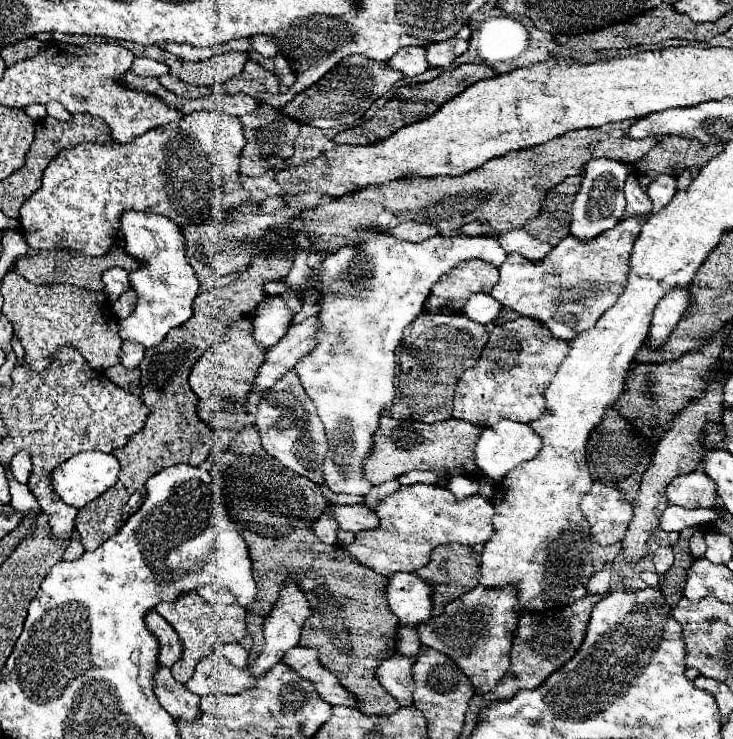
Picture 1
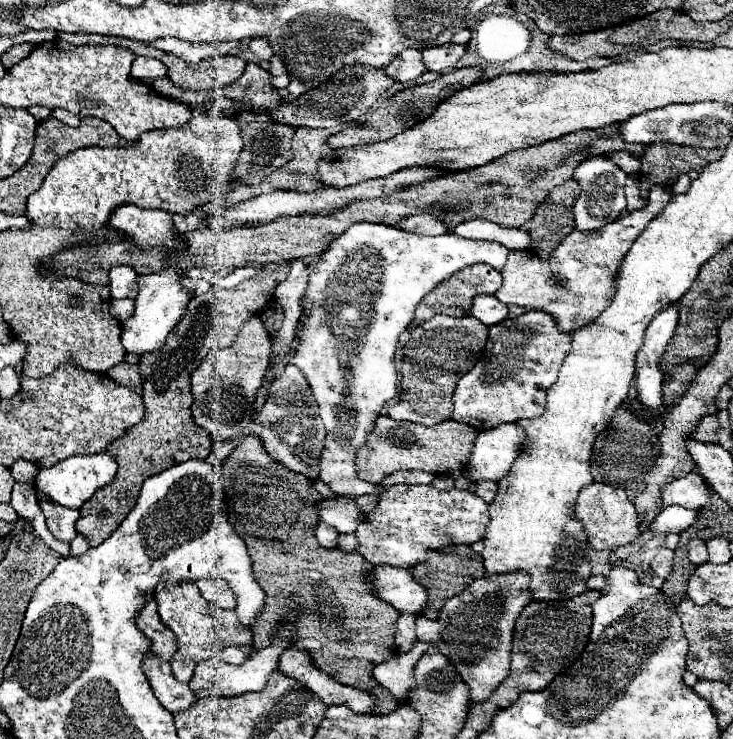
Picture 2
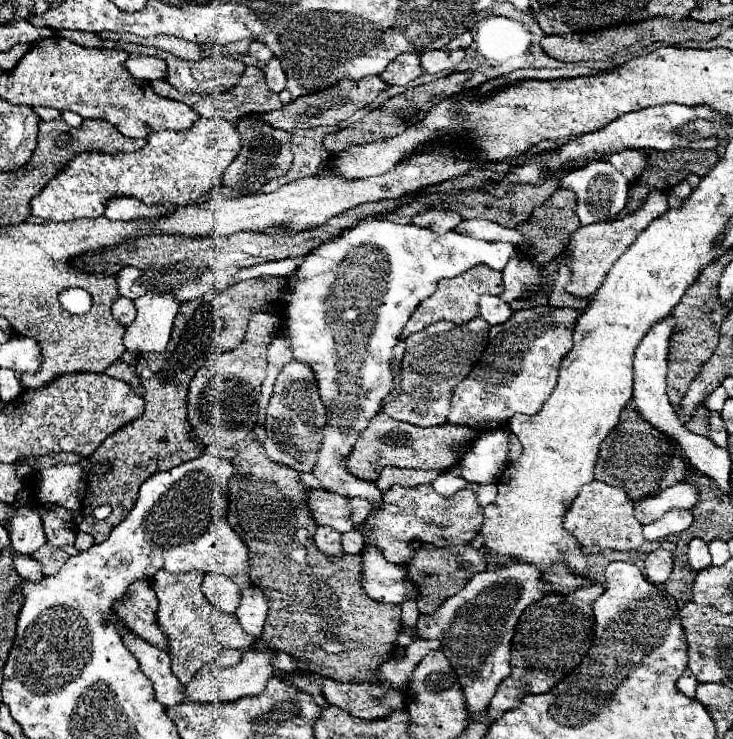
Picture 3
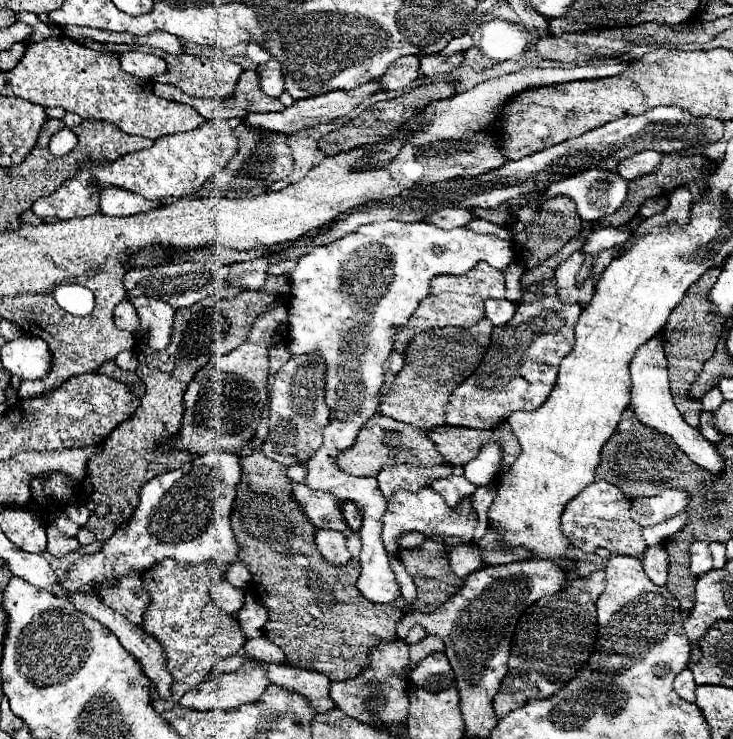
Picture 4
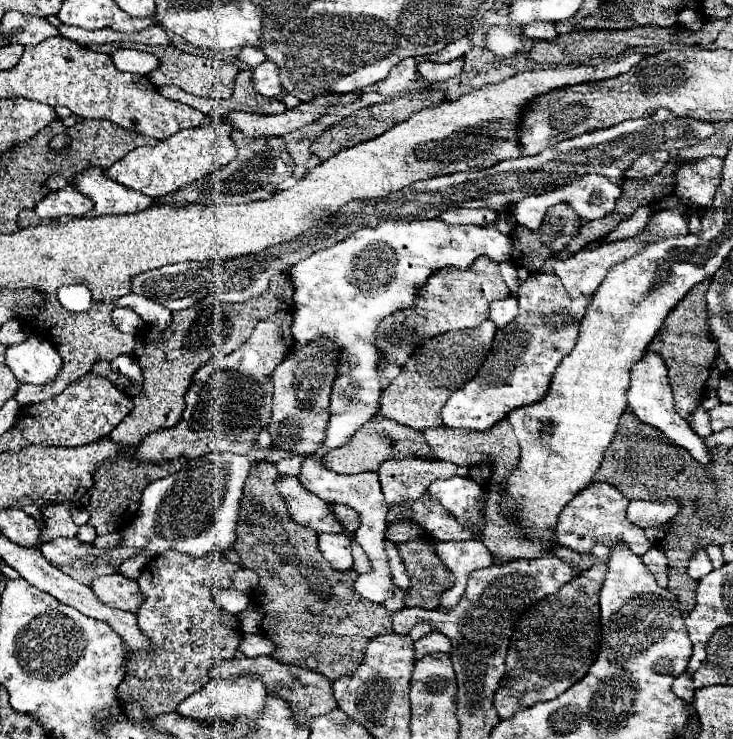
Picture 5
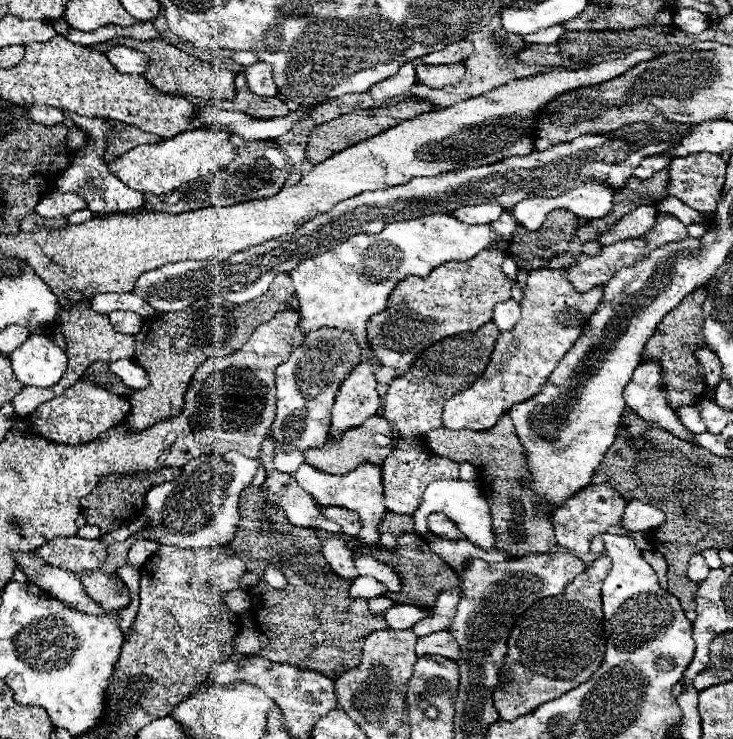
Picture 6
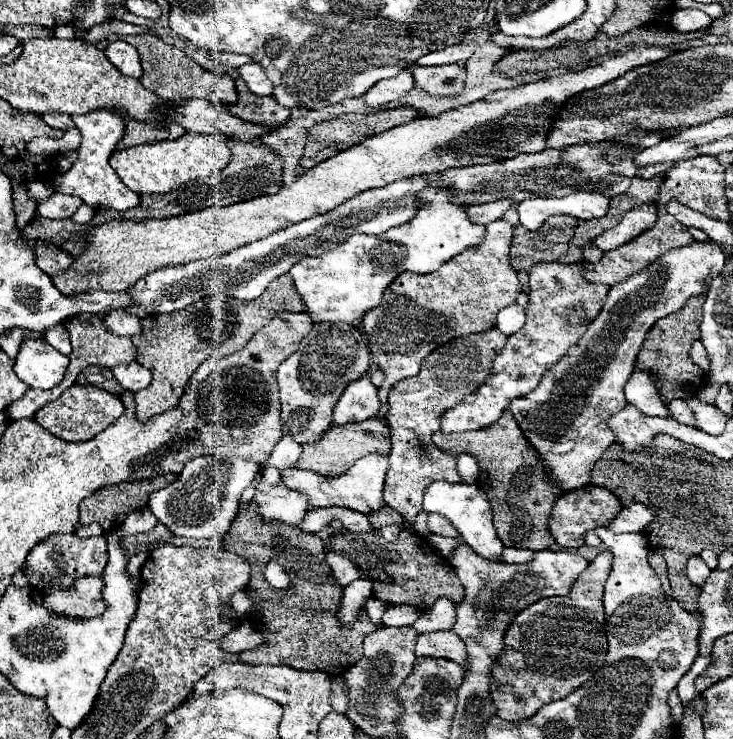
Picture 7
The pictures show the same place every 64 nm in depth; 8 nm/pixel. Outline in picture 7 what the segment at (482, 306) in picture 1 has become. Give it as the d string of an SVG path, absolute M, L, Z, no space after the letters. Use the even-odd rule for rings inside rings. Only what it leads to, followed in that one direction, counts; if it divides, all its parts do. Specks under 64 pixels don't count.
M518 304L506 306L504 310L500 310L498 320L496 320L496 328L506 336L516 334L516 330L520 330L524 324L526 324L526 312Z

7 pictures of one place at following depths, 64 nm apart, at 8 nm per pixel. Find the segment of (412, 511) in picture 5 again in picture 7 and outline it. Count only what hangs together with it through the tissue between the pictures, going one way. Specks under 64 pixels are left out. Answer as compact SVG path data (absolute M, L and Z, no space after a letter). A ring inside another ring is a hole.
M428 514L428 530L432 534L440 534L440 536L450 536L450 538L458 536L456 528L440 514Z

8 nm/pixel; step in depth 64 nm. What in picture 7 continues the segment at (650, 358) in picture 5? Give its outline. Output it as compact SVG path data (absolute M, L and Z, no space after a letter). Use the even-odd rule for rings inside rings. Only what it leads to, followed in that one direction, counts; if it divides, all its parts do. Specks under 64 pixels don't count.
M634 372L624 386L624 394L626 402L636 406L640 412L650 416L668 416L668 408L662 402L650 374Z

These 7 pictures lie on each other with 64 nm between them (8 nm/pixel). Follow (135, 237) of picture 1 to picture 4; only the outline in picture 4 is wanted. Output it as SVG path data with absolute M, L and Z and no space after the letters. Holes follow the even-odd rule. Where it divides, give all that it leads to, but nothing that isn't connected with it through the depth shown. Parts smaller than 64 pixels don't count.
M100 186L98 190L100 190L98 192L100 214L106 214L106 216L132 216L132 214L148 212L162 204L156 200L142 198L140 194L134 194L130 190L118 188L118 186L104 186L104 188ZM146 296L128 298L128 300L132 302L132 306L140 316L141 327L133 333L136 342L143 341L156 350L164 350L164 346L170 342L174 308L170 308L166 302ZM126 350L126 352L122 352L120 356L116 356L116 366L118 368L122 368L122 370L126 370L126 372L136 372L136 354L130 350Z

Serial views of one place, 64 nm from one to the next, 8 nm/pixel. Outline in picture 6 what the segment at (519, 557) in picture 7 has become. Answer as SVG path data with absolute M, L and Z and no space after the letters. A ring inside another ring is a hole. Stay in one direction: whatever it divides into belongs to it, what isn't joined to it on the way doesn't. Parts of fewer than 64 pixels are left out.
M430 532L430 536L426 538L426 542L432 546L432 550L436 554L440 554L440 558L444 558L444 562L448 562L456 572L460 572L460 566L470 560L470 558L482 558L488 562L502 562L502 560L514 560L514 556L508 556L506 552L502 554L500 550L490 550L484 552L480 548L470 546L468 540L444 540L438 538L436 534Z

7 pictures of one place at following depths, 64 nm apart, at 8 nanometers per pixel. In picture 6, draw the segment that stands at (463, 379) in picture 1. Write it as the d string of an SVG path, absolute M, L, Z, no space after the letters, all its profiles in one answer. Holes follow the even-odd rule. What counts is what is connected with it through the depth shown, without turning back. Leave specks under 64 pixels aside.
M532 270L526 280L524 300L520 302L522 320L512 332L500 334L484 376L480 376L478 382L472 384L472 388L456 394L456 398L450 398L446 402L442 414L444 428L486 430L496 424L496 420L506 414L510 406L538 394L556 364L582 336L584 324L598 308L602 296L604 286L594 286L588 292L578 292L568 280L566 270Z

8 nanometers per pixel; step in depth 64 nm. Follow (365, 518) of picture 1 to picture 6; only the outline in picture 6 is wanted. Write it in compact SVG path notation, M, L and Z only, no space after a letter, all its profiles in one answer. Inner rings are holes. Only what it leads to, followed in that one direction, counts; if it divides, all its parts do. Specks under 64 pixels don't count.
M276 468L266 470L264 482L264 500L266 504L280 508L286 512L286 518L294 526L304 528L322 528L328 532L342 532L340 524L332 520L324 520L320 516L320 506L312 500L312 496L292 482L290 474L282 474Z

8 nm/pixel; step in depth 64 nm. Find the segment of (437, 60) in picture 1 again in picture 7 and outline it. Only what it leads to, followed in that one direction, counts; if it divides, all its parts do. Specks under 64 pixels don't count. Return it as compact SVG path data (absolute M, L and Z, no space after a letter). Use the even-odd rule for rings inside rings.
M458 64L450 66L412 66L414 86L438 98L456 98L464 90L466 70Z

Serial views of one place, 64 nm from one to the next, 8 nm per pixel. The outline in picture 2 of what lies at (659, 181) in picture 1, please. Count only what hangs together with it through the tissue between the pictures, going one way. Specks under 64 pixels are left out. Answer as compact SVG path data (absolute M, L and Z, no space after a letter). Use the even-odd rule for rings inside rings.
M654 186L648 194L646 206L642 210L628 212L620 216L616 222L608 222L600 230L580 232L574 230L560 242L560 246L552 252L550 260L540 260L520 250L512 250L502 268L502 286L496 292L498 300L504 304L516 304L526 310L548 310L556 320L560 330L572 332L584 326L588 320L594 320L612 300L612 278L620 268L624 254L630 250L632 242L644 232L650 220L654 220L664 206L670 202L672 190L670 186ZM564 276L562 286L552 286L554 278Z

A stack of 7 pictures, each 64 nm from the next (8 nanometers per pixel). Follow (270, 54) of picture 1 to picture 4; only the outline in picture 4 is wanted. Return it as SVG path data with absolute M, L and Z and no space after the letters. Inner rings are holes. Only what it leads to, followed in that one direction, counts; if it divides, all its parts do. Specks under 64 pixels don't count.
M248 44L248 48L246 48L246 58L250 58L256 66L262 66L264 62L270 60L268 52L266 52L264 48L260 48L258 44Z

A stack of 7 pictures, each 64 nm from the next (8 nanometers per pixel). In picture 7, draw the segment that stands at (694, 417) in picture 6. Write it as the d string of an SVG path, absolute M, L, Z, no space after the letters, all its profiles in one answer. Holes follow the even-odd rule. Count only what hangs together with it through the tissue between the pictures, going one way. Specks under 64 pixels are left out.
M672 400L672 402L668 402L666 406L668 406L668 412L670 412L672 418L676 418L676 420L682 422L682 424L690 424L690 426L694 426L692 412L684 406L682 400Z

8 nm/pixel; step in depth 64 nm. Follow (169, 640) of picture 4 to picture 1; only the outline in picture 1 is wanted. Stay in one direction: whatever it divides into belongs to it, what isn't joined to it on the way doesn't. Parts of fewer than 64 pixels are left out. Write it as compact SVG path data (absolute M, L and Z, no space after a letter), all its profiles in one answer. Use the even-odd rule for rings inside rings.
M190 590L182 596L178 596L174 602L160 602L156 606L156 612L176 630L178 638L182 640L182 658L172 666L172 674L178 682L186 684L192 674L194 666L198 664L200 658L212 654L216 648L222 644L234 644L242 642L246 634L246 610L238 604L232 606L212 606L208 604L202 596L198 596L196 590Z

